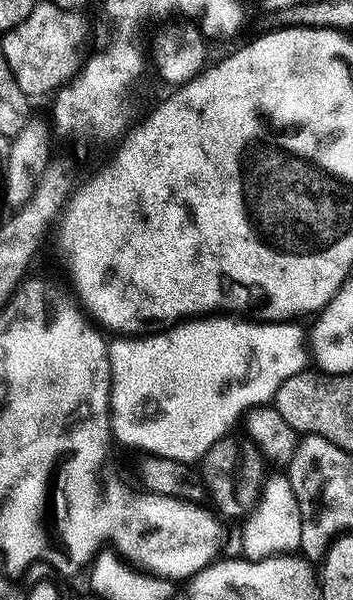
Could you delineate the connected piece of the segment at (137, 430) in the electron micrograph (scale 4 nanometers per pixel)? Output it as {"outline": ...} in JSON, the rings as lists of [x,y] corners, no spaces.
{"outline":[[[200,315],[194,319],[183,319],[178,323],[172,324],[170,327],[164,328],[162,331],[151,331],[146,335],[119,335],[114,338],[108,344],[107,350],[109,351],[109,363],[111,364],[111,435],[116,442],[119,441],[123,445],[128,445],[131,449],[140,449],[141,452],[145,453],[143,455],[154,455],[156,458],[162,458],[164,461],[169,461],[172,463],[183,463],[179,461],[195,461],[195,463],[202,462],[202,459],[209,450],[212,449],[219,441],[224,440],[228,436],[227,433],[235,424],[240,424],[241,418],[248,411],[255,410],[257,408],[266,406],[268,403],[274,402],[275,396],[277,395],[279,388],[285,383],[287,379],[293,375],[304,372],[309,365],[309,337],[305,332],[305,329],[302,329],[302,324],[299,323],[288,323],[286,321],[260,321],[258,319],[248,319],[243,315]]]}

